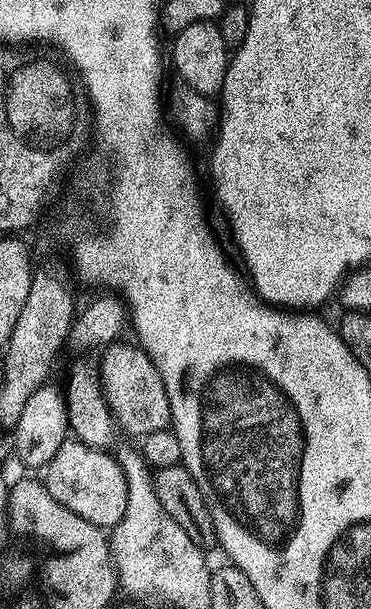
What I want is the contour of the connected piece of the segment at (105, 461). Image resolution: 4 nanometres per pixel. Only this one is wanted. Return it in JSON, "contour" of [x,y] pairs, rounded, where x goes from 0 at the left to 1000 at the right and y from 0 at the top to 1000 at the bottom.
{"contour":[[[221,722],[170,724],[151,749],[140,749],[119,768],[119,790],[129,808],[140,808],[183,841],[205,841],[205,847],[237,854],[237,860],[305,867],[334,847],[345,828],[340,775],[332,760],[318,760],[302,747],[243,732],[251,731]]]}

